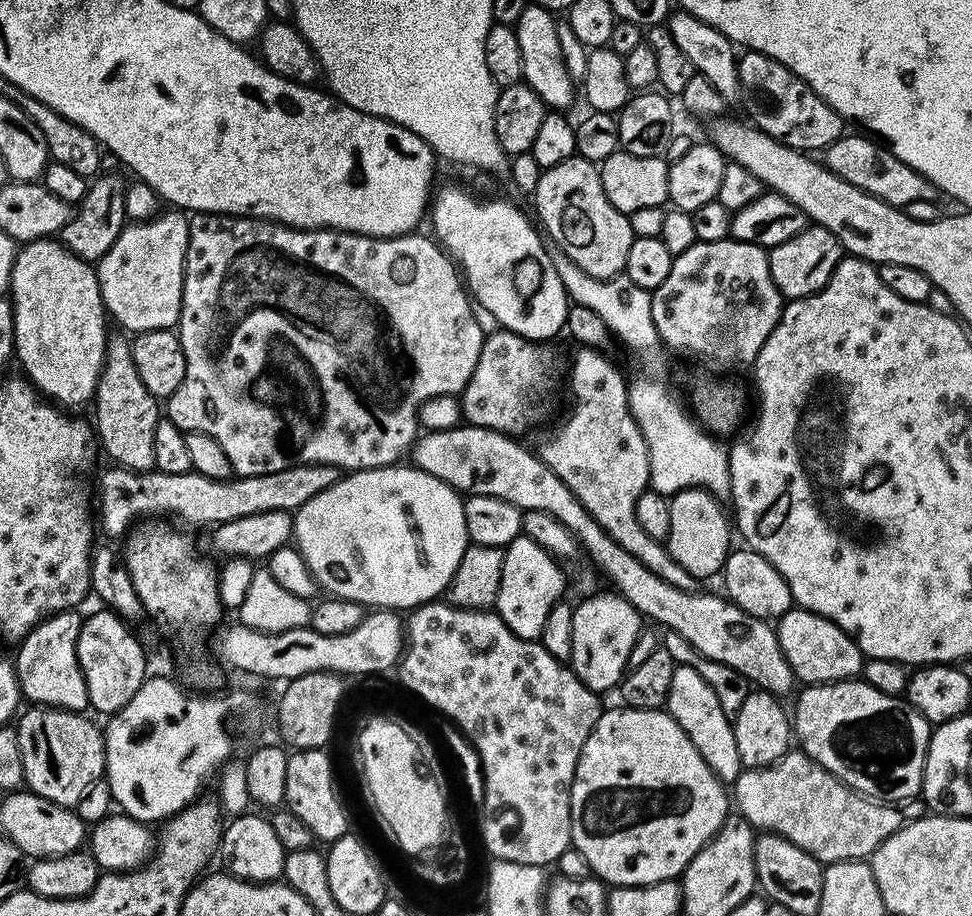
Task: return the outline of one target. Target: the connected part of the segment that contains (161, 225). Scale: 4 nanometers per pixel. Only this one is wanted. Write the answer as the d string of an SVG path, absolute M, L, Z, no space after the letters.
M180 210L161 211L151 220L128 222L118 234L104 257L95 265L100 293L107 315L112 316L131 334L153 332L163 328L172 330L179 325L182 290L184 289L184 263L188 257L188 216Z

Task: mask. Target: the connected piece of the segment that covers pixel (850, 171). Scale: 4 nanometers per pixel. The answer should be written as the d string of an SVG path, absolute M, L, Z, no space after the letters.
M851 134L841 136L823 153L823 163L831 172L838 174L858 190L868 192L874 198L901 210L910 202L937 199L938 190L922 173L906 166L906 162L899 160L887 147L876 148L877 141L867 135L864 136Z

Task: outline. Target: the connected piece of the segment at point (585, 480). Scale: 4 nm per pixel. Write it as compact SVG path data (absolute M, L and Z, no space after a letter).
M581 347L580 353L572 360L572 377L568 380L568 388L572 391L572 413L556 428L556 433L538 449L538 455L546 466L550 468L566 484L582 502L582 506L626 550L626 554L634 554L642 566L646 566L658 578L674 585L684 586L689 583L689 576L674 558L670 558L667 547L661 541L650 538L642 526L638 526L636 507L638 498L650 488L650 458L646 438L642 438L642 430L634 418L628 405L628 380L616 369L612 360L607 360L603 351L595 348Z

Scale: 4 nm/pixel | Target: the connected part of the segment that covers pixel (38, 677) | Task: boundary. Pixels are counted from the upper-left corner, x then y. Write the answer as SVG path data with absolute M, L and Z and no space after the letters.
M76 610L57 612L41 620L19 641L17 648L20 649L14 655L14 663L20 695L25 701L32 700L28 702L65 712L83 713L89 707L87 686L76 653L82 623L82 616L78 613Z

